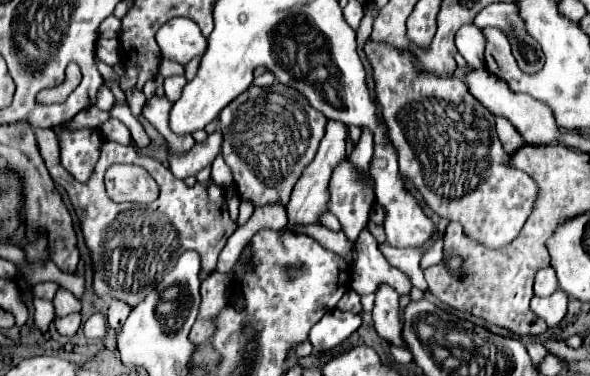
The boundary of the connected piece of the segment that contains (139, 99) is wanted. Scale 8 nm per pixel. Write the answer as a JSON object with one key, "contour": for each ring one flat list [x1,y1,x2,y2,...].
{"contour":[[127,89,125,91,125,99,127,99,129,107,131,107,131,113,139,117,141,115,141,109,145,105,145,95,141,91,137,91,137,89]]}

